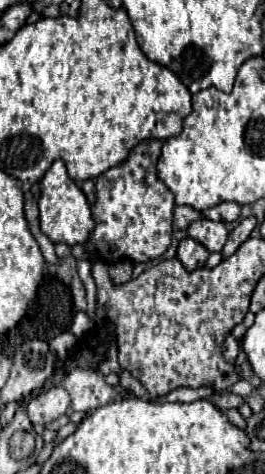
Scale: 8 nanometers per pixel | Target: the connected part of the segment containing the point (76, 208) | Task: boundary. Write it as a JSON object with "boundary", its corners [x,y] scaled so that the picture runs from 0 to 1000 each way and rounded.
{"boundary":[[[215,335],[192,357],[155,378],[155,416],[147,416],[147,449],[155,449],[155,487],[200,513],[253,513],[253,517],[313,517],[336,496],[351,492],[358,466],[343,449],[343,432],[291,386],[253,369],[245,344]]]}

